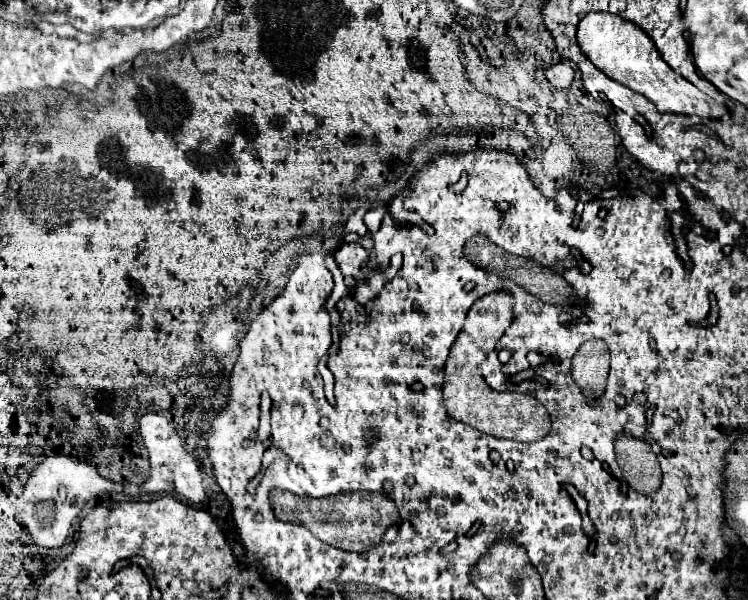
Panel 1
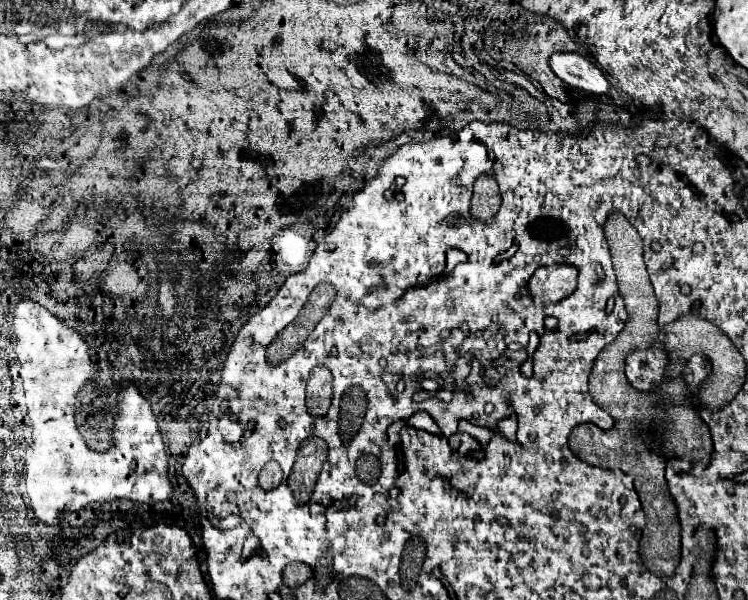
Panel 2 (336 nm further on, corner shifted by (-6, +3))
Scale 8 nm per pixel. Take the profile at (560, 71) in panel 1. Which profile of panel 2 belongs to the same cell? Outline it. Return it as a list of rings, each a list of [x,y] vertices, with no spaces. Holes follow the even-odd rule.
[[[554,53],[550,57],[550,69],[564,83],[568,83],[570,87],[582,89],[586,93],[602,95],[610,87],[602,69],[594,61],[590,61],[578,53]]]

